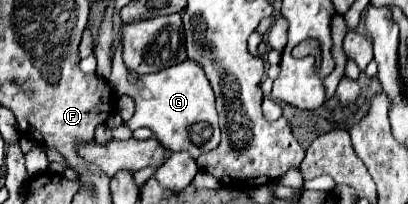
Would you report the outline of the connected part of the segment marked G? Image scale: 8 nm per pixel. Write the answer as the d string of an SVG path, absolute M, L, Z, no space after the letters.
M121 23L119 27L120 42L112 61L109 85L113 87L115 93L119 91L119 95L131 95L135 99L135 115L129 121L125 121L125 127L129 127L132 132L139 127L149 127L167 149L189 151L193 159L215 149L219 145L219 135L221 135L219 117L215 109L215 95L203 69L187 59L159 73L143 75L139 77L137 83L131 83L122 60L123 26L124 23Z

